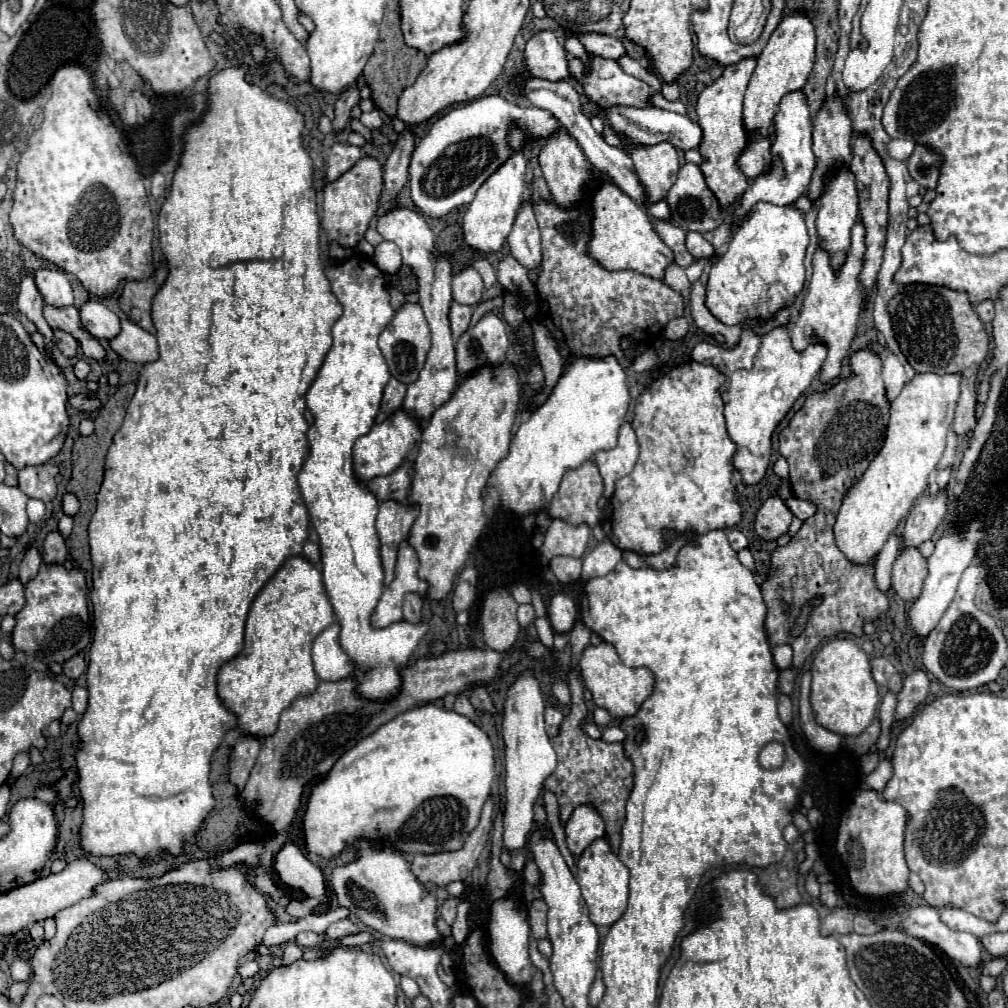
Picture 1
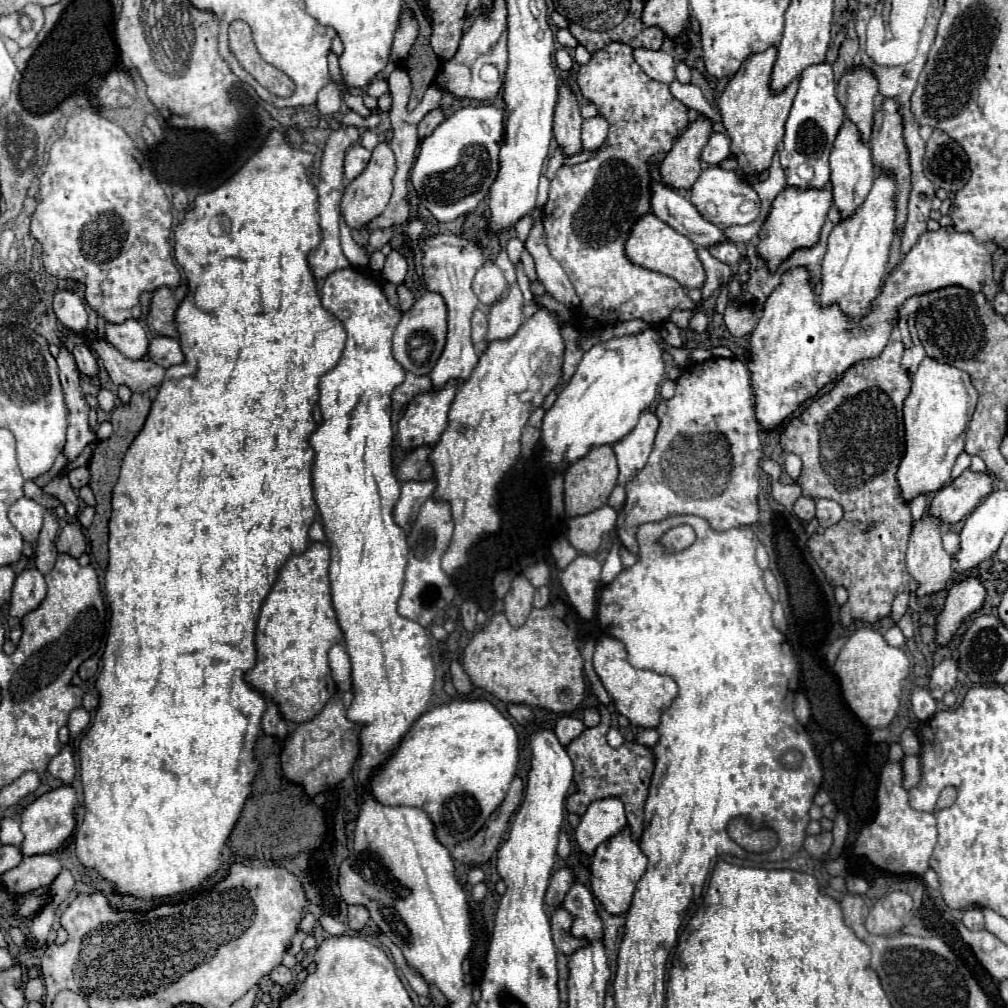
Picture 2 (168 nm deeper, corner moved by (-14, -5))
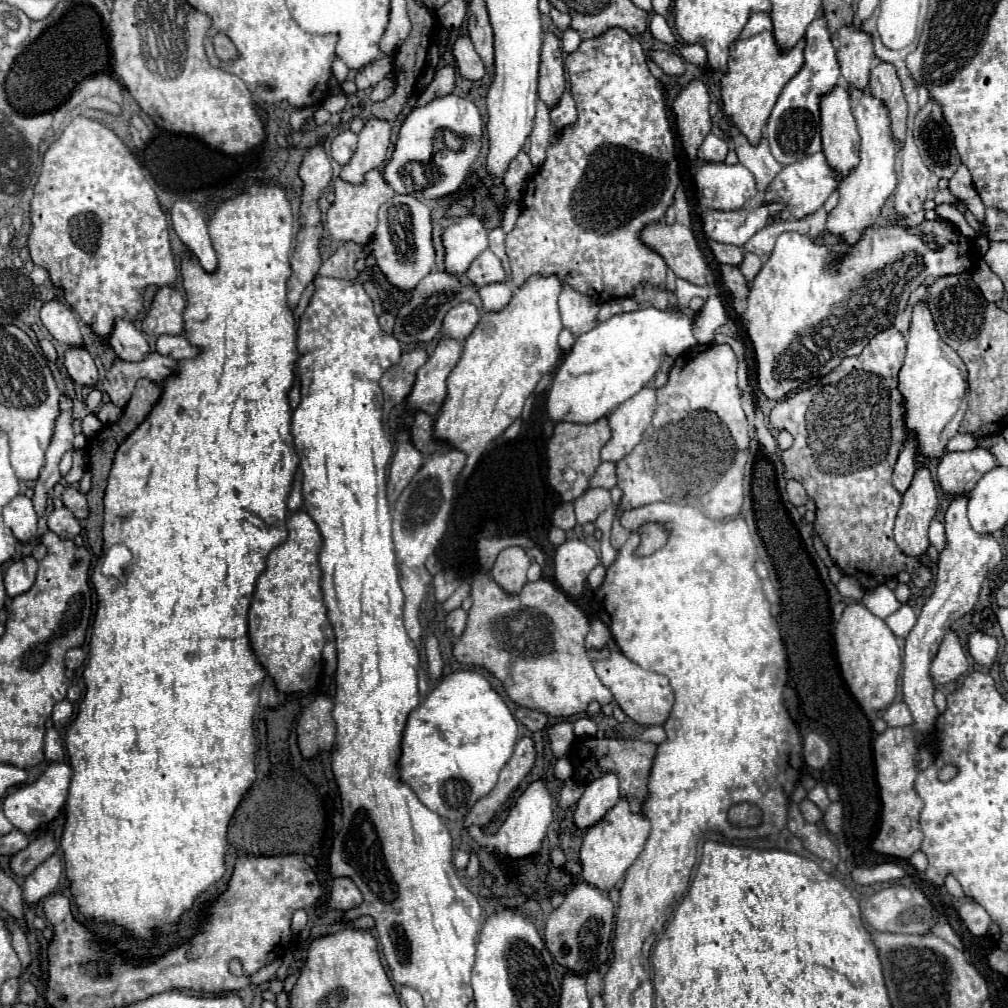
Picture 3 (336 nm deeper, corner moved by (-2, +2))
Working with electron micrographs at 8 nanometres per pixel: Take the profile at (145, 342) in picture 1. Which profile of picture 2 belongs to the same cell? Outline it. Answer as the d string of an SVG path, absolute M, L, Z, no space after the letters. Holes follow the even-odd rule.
M156 336L156 338L150 340L148 358L154 364L164 366L164 368L184 362L184 356L182 356L182 350L180 350L178 340L176 338L168 338L168 336Z

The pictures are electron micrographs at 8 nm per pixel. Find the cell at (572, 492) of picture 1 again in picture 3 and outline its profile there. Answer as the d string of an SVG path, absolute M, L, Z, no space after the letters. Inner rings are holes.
M602 417L588 425L568 421L558 421L554 425L554 433L548 439L548 483L562 497L562 501L574 501L588 489L588 481L600 465L600 449L602 445L606 445L610 435L612 431L608 425L608 417ZM568 469L574 473L572 479L568 479L566 475Z

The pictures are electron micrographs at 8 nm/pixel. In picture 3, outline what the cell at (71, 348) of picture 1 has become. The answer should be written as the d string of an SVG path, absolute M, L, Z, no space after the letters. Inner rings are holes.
M68 349L64 357L64 365L68 369L68 375L76 383L86 387L94 387L98 383L98 369L86 349Z

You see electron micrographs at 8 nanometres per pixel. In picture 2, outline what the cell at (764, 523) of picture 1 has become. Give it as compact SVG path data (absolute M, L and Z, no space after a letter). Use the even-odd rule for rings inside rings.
M800 496L794 502L794 514L804 524L808 524L814 518L814 508L816 508L816 502L812 498L806 498L806 496Z

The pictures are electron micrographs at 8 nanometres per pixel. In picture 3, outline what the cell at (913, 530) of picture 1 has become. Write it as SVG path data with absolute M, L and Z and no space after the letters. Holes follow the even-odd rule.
M982 447L964 453L948 451L938 465L938 483L950 495L968 495L978 479L994 467L994 455Z

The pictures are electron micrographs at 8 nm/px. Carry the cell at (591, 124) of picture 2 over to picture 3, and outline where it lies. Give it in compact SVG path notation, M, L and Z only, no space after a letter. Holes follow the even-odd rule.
M564 91L560 101L556 105L550 107L550 121L552 125L556 127L564 127L564 125L570 125L576 121L576 105L574 105L574 99L570 95L570 91Z

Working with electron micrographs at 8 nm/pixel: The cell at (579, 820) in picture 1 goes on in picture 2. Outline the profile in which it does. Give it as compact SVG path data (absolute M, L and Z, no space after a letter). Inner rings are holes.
M602 798L590 804L576 828L576 842L584 854L594 854L598 844L616 836L626 826L624 806L618 798Z

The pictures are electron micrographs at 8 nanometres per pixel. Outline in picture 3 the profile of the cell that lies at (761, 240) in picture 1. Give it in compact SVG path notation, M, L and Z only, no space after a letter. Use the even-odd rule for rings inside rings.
M814 153L814 155L804 157L798 163L786 165L778 173L778 177L770 183L770 189L766 191L766 197L786 197L786 201L790 201L790 213L786 213L786 219L790 219L790 217L802 219L802 217L814 213L818 207L822 207L824 201L830 197L830 193L838 189L838 179L834 179L834 177L836 177L836 171L826 161L826 155L824 153Z

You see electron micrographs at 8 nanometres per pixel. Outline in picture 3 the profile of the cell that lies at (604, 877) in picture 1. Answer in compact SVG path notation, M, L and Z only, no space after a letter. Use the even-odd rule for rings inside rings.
M620 797L618 803L592 827L586 829L586 835L582 839L580 859L582 859L582 877L586 883L608 891L626 873L626 869L636 861L638 853L642 851L646 839L650 833L650 821L644 813L632 813L628 799Z

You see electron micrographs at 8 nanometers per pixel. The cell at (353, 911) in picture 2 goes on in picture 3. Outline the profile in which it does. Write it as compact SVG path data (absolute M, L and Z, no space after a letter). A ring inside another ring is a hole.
M336 877L330 893L330 905L338 911L354 909L362 903L362 893L350 877Z

